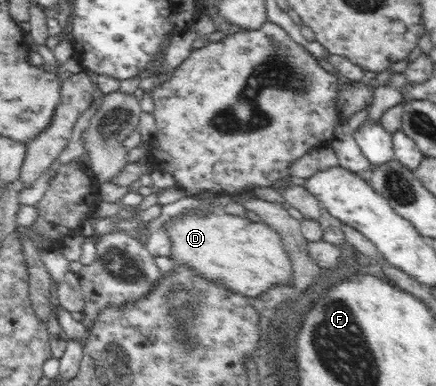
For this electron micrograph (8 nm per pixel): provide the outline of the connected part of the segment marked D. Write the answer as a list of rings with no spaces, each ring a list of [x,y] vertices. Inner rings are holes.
[[[222,211],[213,212],[207,216],[180,214],[169,222],[165,222],[165,231],[169,233],[169,239],[171,239],[170,257],[175,264],[187,265],[197,270],[201,276],[209,278],[209,281],[217,281],[223,287],[243,296],[259,296],[271,286],[288,284],[294,274],[293,265],[281,235],[263,221],[253,222],[247,217],[230,215]]]

